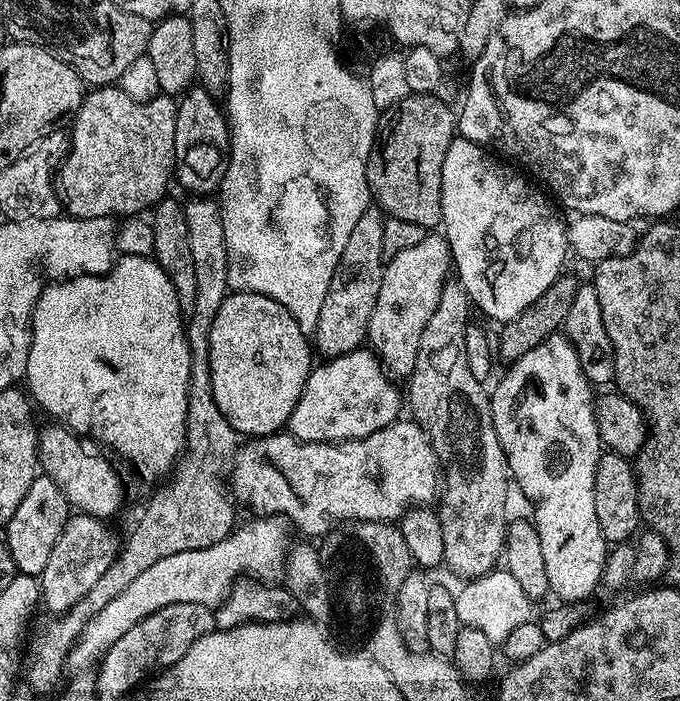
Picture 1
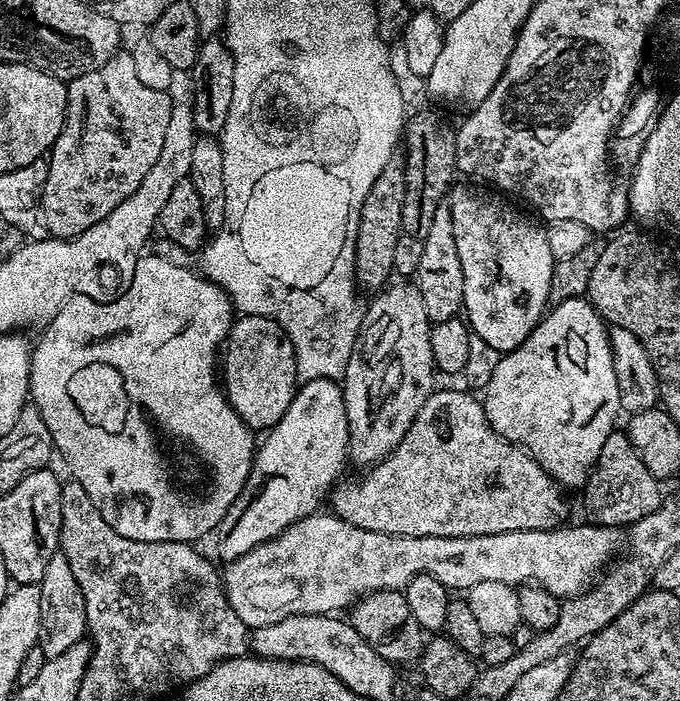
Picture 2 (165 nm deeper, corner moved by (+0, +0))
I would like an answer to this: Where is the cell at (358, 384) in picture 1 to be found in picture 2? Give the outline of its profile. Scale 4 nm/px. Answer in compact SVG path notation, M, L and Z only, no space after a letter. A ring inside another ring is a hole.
M318 378L317 380L305 380L296 389L296 397L290 402L290 406L286 410L286 414L282 414L279 422L273 428L267 429L265 440L259 441L256 454L252 458L252 472L246 478L244 489L238 494L238 498L228 508L227 514L222 518L218 531L215 533L214 540L220 543L221 561L236 560L242 554L246 554L250 550L254 550L254 546L258 546L262 542L272 540L278 534L285 532L290 525L295 524L297 520L313 515L317 511L316 508L320 503L325 503L326 497L331 493L334 485L345 475L344 464L349 463L348 459L348 419L344 413L344 389L337 381L327 380L326 378Z

